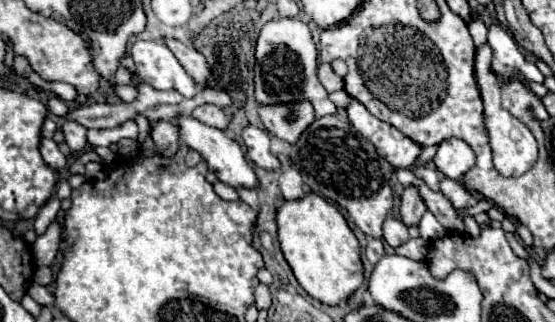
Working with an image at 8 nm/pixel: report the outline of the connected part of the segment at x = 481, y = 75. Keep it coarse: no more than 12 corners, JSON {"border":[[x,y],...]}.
{"border":[[491,49],[475,57],[493,165],[519,177],[535,165],[533,133],[503,109]]}

